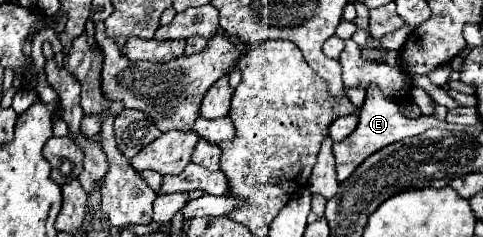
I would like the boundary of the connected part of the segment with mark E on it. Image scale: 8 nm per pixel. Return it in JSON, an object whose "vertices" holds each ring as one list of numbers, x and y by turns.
{"vertices":[[370,85,368,91,366,91,366,101,364,101,364,107,360,109,358,113,358,127,356,131,346,137,344,141,340,143,334,143,332,151,334,151,334,157,336,157,336,173,338,173,338,181,344,181,346,177,352,175,352,171,356,171,356,167,368,159,372,153,380,151,382,147,394,143,394,141,400,141,404,137,410,137,410,135,416,135,416,133,424,133,426,129,432,129,432,127,438,127,438,129,456,129,454,125,448,125,446,121,438,121,436,117,418,117,418,119,406,119,400,111,398,111,398,105,388,101,380,89,376,85]]}

